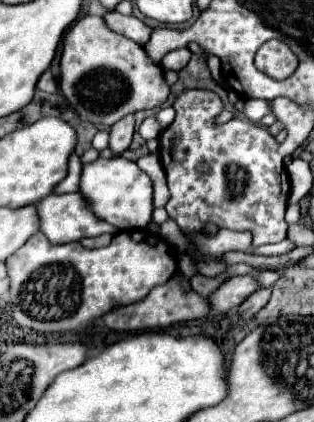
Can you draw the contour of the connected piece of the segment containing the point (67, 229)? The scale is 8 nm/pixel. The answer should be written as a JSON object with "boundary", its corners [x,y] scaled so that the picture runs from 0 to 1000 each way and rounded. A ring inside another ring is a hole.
{"boundary":[[[252,455],[201,460],[201,464],[156,460],[137,474],[124,474],[111,483],[111,493],[118,493],[118,512],[124,512],[124,550],[137,550],[162,578],[252,573],[258,564],[315,559],[315,555],[334,555],[334,550],[347,550],[347,555],[373,550],[354,531],[315,521],[283,493],[271,493],[271,474],[264,474],[264,464]]]}

